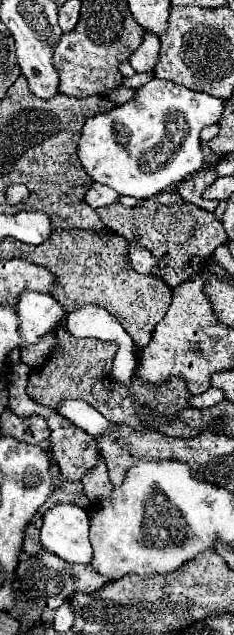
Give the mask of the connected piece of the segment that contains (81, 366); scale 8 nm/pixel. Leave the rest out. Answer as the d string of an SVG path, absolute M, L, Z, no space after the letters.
M59 330L57 332L57 338L59 338L59 348L53 352L53 356L49 358L49 362L43 366L43 368L37 368L29 374L29 386L27 386L27 394L43 404L43 406L57 406L59 400L71 400L71 398L79 398L79 400L85 400L87 404L91 404L95 410L99 410L109 422L113 424L127 424L131 426L133 430L139 430L139 432L161 432L165 436L179 436L179 438L193 438L197 434L201 434L203 430L191 430L189 426L183 426L179 414L187 408L193 408L191 406L191 392L187 390L185 382L181 378L169 378L167 382L161 382L161 384L145 384L137 378L137 372L135 372L135 378L129 386L121 386L119 382L111 380L111 388L107 390L107 386L103 384L101 380L101 374L103 370L111 372L111 362L113 362L113 356L117 352L117 344L113 342L103 342L103 340L97 340L97 338L77 338L73 334L69 334L67 330Z

